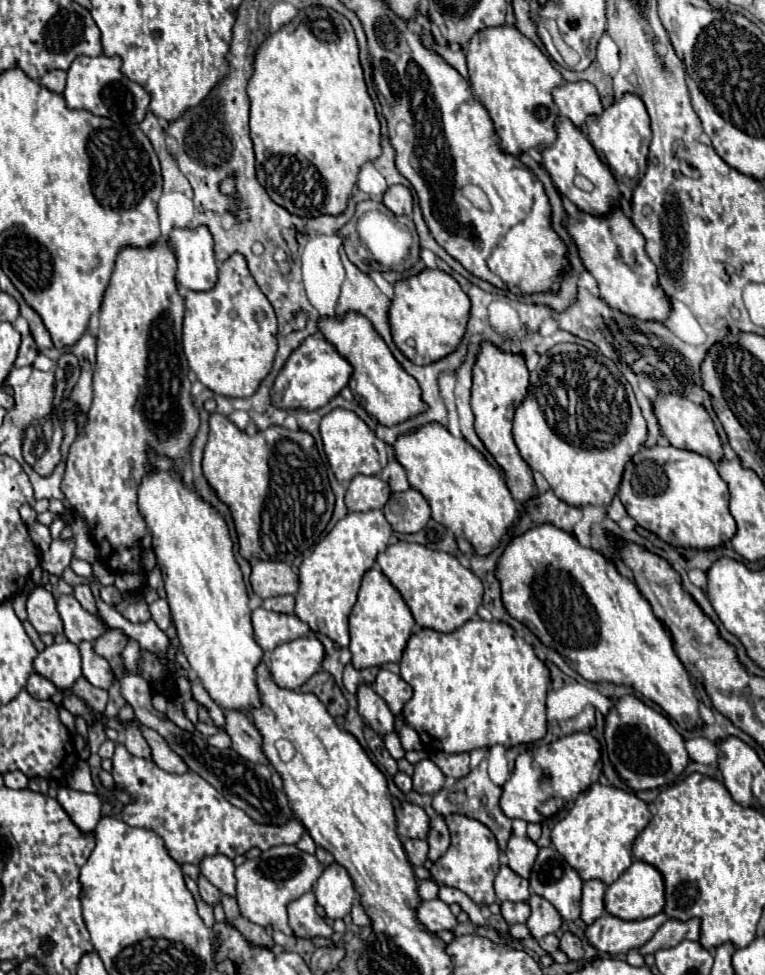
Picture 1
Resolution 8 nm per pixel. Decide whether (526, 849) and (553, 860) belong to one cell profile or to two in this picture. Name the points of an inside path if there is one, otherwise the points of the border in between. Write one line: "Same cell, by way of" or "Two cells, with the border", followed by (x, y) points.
Two cells, with the border (528, 879), (531, 874), (532, 866), (535, 864), (535, 859), (537, 858), (540, 846)

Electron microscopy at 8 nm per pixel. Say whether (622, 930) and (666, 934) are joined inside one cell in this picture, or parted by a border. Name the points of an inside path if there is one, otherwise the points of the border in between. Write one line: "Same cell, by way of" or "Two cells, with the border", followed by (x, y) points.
Two cells, with the border (637, 952), (647, 941), (653, 938), (657, 929), (668, 918)

